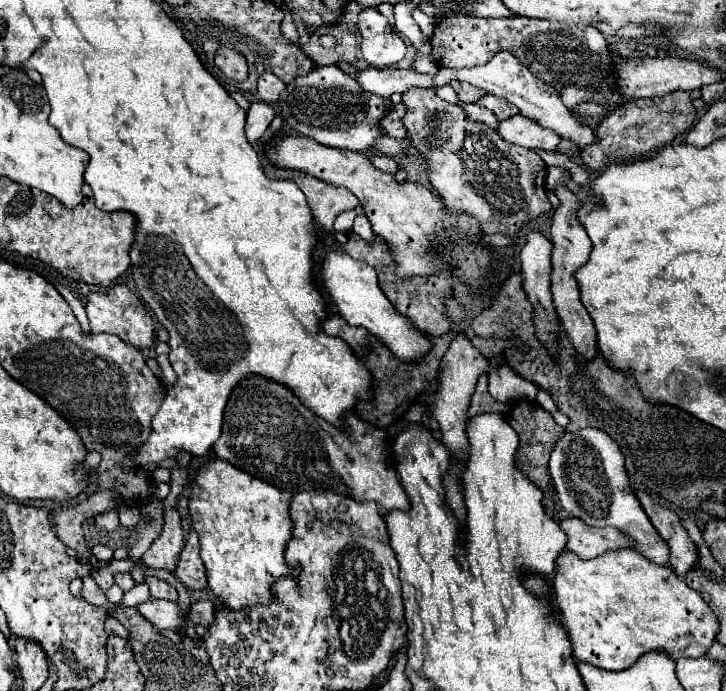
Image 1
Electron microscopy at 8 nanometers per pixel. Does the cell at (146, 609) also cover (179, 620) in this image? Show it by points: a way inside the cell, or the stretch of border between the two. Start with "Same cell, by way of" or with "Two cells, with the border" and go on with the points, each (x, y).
Same cell, by way of (163, 616)

